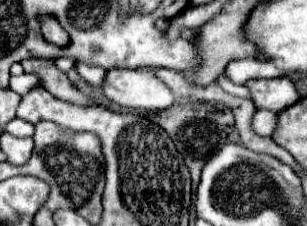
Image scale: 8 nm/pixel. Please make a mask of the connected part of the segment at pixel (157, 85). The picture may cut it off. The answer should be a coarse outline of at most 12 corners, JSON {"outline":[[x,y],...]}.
{"outline":[[110,69],[98,89],[110,103],[158,111],[174,103],[150,71]]}

